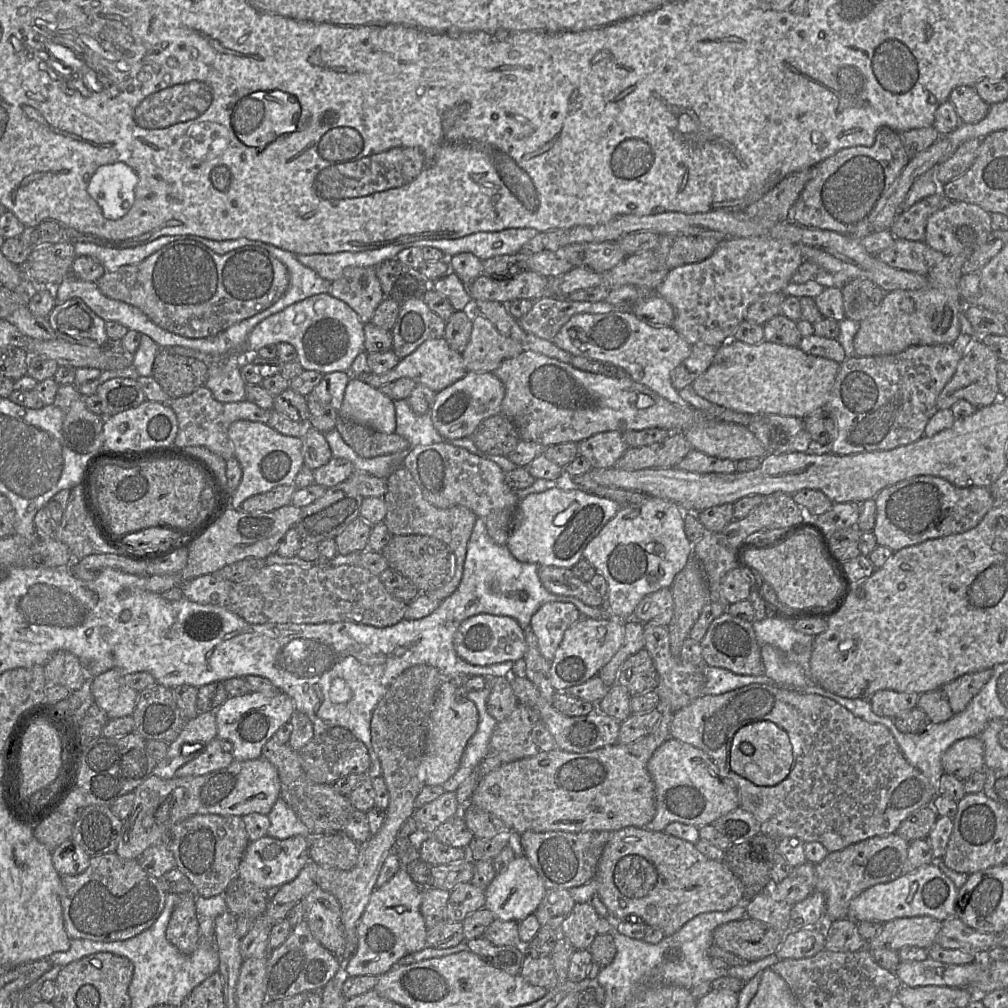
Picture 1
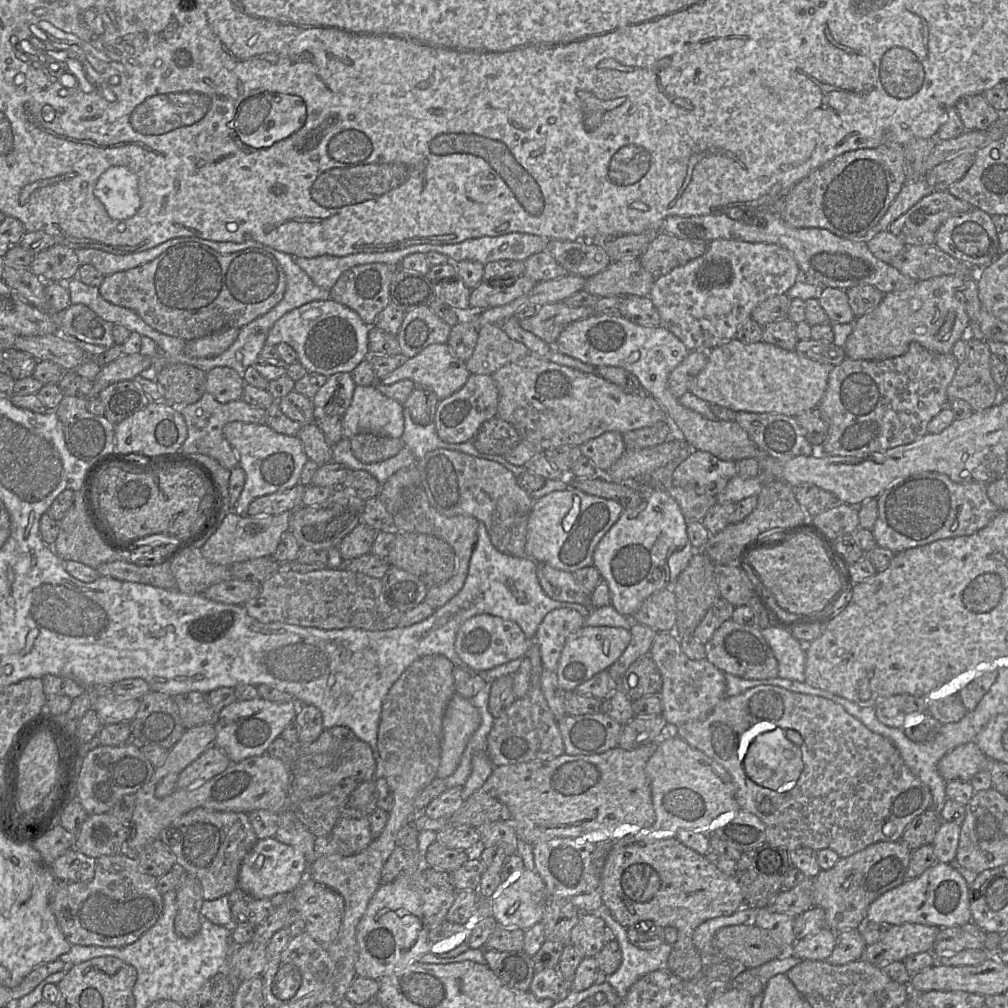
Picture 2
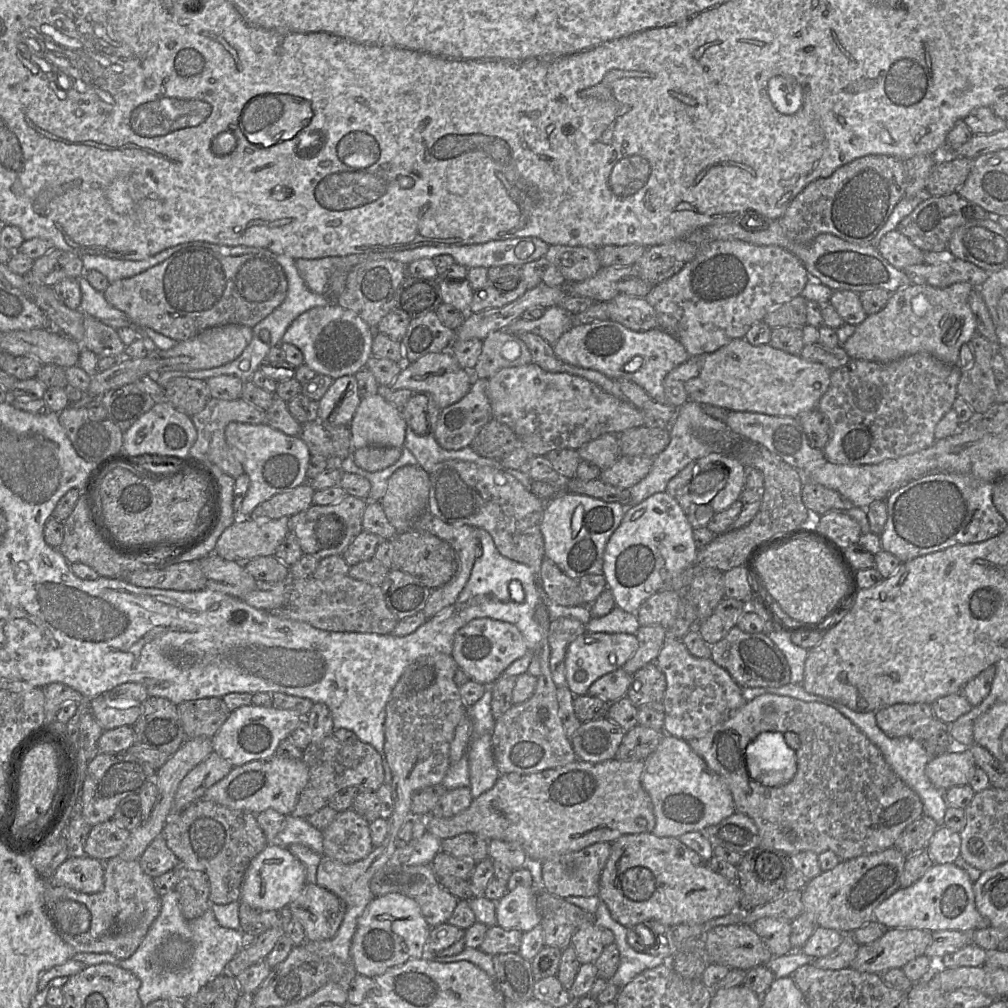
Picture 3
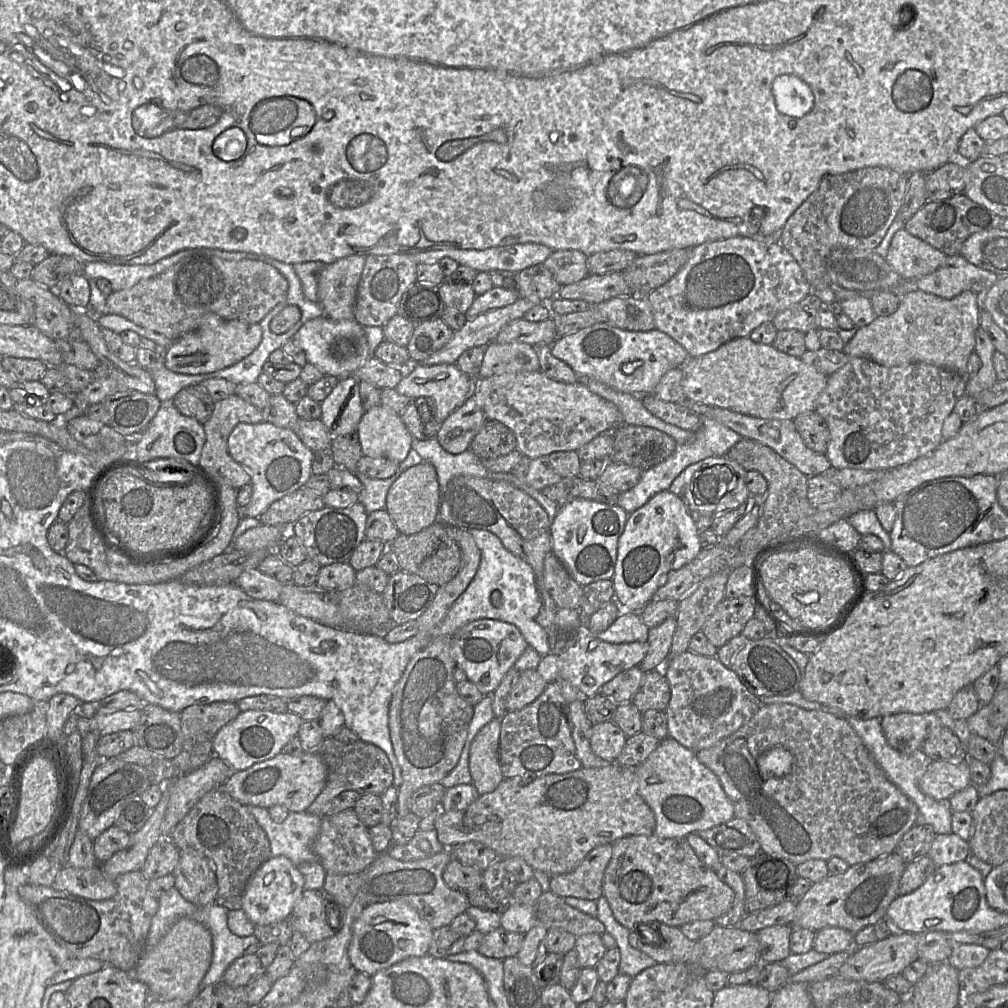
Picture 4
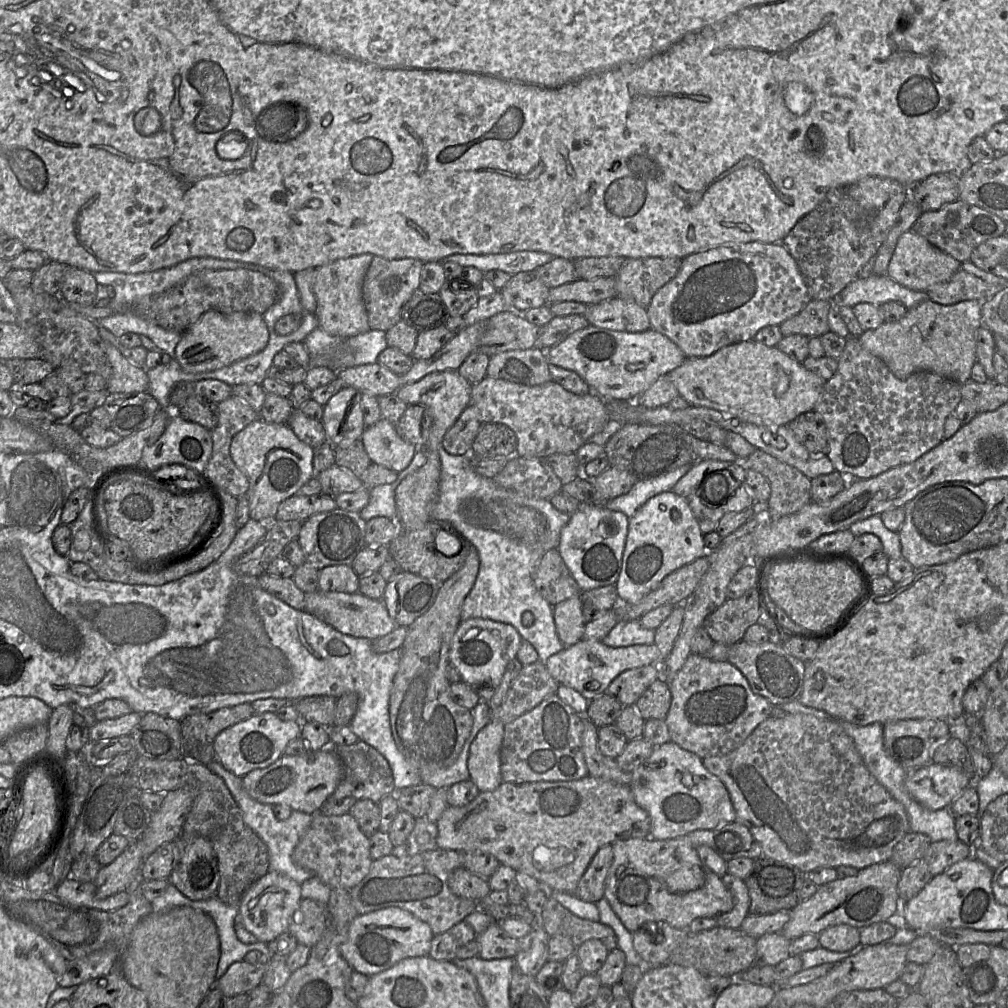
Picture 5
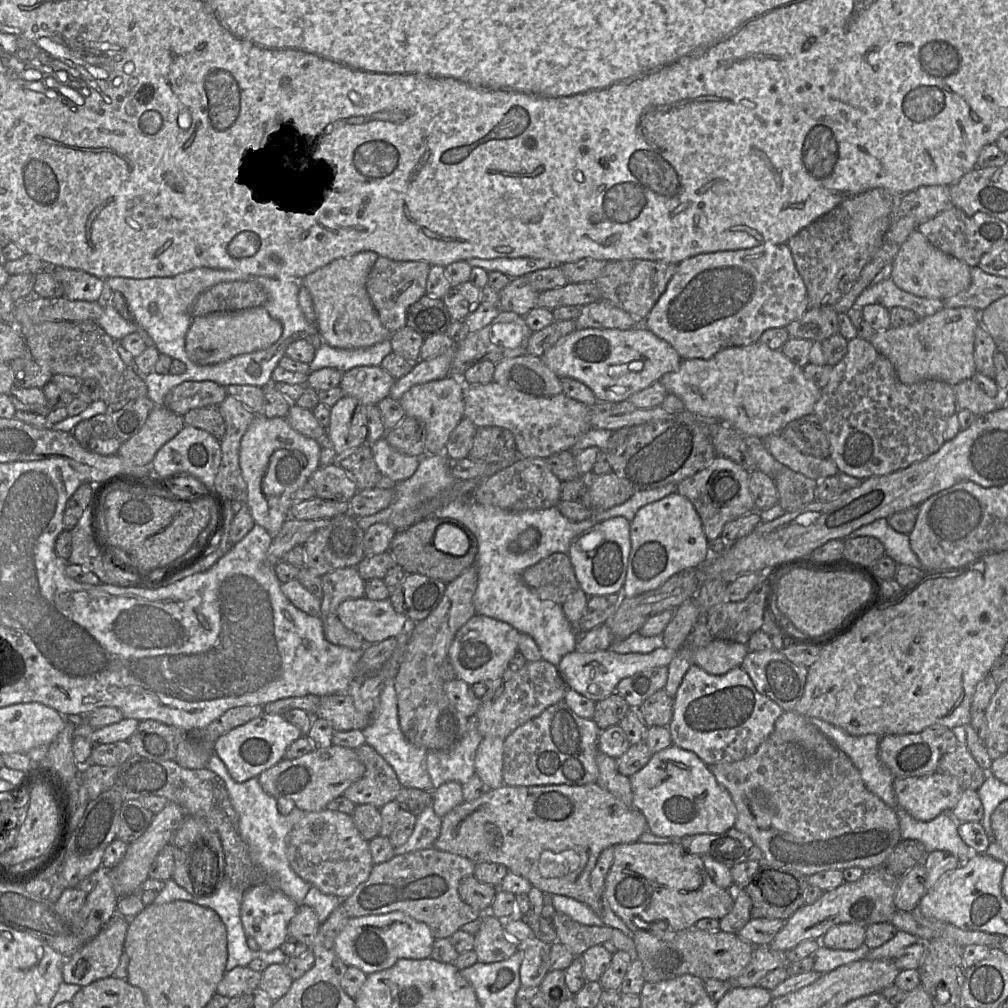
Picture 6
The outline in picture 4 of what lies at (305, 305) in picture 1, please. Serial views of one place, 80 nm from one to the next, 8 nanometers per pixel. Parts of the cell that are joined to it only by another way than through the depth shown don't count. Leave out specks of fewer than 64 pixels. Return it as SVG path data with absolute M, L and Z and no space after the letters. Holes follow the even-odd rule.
M321 316L308 320L294 334L292 341L304 351L309 364L317 367L325 375L338 378L351 376L371 357L364 327L355 319L334 321Z

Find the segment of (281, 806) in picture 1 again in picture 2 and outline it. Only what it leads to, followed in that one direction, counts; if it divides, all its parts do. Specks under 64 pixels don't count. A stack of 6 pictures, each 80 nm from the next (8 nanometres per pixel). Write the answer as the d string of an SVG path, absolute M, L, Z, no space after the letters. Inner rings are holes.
M283 809L279 813L279 827L275 839L299 850L308 868L317 859L314 849L316 837L296 818L290 809Z

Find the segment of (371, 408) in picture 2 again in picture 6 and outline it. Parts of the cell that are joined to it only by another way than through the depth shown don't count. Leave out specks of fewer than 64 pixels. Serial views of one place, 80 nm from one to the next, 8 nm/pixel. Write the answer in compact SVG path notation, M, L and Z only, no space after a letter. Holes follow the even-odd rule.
M386 437L376 441L370 448L381 474L396 484L410 478L418 468L421 457L398 452L388 443Z

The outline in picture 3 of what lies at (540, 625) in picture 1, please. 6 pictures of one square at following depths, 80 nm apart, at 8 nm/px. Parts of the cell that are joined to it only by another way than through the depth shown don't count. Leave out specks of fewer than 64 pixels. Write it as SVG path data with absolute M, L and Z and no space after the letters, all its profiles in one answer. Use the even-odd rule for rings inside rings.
M559 617L550 622L548 643L550 647L549 667L557 687L566 687L565 655L569 644L586 630L578 619Z

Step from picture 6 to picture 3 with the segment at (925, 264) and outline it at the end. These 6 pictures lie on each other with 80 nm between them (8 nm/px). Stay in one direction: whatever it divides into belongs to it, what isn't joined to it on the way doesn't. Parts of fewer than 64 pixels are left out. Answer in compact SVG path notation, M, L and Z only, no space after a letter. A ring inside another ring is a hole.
M897 230L885 234L881 238L877 250L891 265L899 270L921 264L924 258L924 251L916 247Z

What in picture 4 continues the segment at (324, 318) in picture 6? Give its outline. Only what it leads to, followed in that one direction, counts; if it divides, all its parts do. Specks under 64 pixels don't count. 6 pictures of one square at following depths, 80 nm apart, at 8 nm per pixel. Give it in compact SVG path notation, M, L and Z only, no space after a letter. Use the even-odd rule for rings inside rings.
M350 255L323 266L318 274L318 302L331 320L354 319L357 289L368 255Z

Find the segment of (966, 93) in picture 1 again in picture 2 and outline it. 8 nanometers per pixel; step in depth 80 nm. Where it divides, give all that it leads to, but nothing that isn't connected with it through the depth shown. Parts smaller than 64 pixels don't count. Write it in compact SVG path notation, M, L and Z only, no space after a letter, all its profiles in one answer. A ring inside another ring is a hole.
M982 94L960 98L955 108L966 131L988 130L999 117L997 112Z

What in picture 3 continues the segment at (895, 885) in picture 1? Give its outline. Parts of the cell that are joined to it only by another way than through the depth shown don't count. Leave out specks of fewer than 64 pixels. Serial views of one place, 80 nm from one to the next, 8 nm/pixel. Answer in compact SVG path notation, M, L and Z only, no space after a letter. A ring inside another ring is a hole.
M955 863L934 864L917 882L909 887L898 889L884 900L874 910L874 921L886 925L889 929L915 928L929 932L938 930L975 931L986 928L990 926L989 921L976 908L973 884L967 872L956 866Z

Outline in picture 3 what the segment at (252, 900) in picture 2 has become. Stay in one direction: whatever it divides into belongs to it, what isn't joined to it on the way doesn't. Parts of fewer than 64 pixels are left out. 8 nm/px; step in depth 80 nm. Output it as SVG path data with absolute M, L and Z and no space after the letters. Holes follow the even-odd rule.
M242 901L239 903L241 930L254 936L259 936L265 931L275 927L280 927L285 930L291 919L292 914L289 906L280 911L257 910Z

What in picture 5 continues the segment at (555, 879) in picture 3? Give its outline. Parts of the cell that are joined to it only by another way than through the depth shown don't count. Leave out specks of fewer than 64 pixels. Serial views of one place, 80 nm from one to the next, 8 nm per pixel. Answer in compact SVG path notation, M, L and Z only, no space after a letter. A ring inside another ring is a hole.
M612 845L601 847L580 879L574 895L590 903L600 901L604 897L605 880L613 859Z

